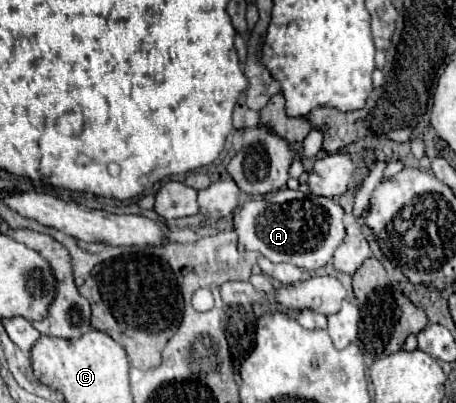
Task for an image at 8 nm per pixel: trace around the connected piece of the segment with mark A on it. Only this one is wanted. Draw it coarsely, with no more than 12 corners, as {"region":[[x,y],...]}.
{"region":[[291,191],[235,213],[239,249],[321,269],[345,239],[335,199]]}

